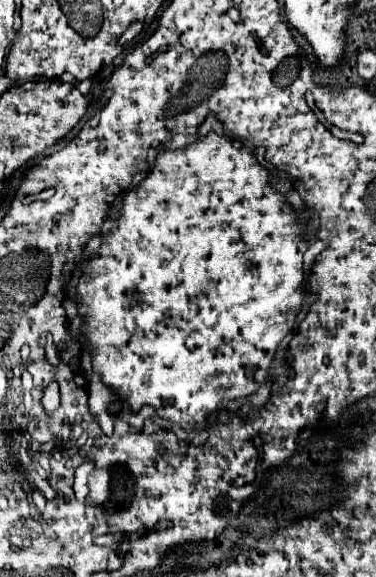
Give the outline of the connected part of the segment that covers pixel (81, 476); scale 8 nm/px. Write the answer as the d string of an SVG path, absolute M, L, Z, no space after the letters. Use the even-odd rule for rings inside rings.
M82 463L78 469L76 469L76 473L74 473L74 485L76 485L76 491L78 493L86 493L88 491L88 477L90 477L90 473L92 473L92 469L94 469L94 463Z

